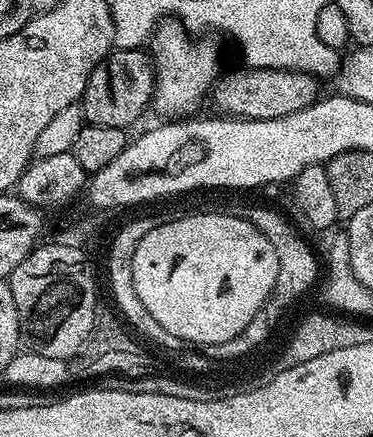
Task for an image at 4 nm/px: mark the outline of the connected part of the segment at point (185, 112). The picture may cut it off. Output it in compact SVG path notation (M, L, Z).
M166 18L155 27L149 41L148 52L152 57L156 83L154 86L153 107L158 107L162 118L190 118L202 104L202 99L211 95L214 82L220 75L218 68L218 44L214 40L202 40L206 38L195 38L188 31L185 24L177 18Z

